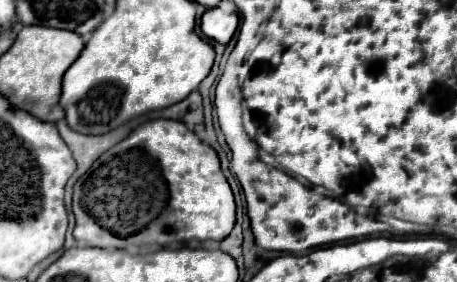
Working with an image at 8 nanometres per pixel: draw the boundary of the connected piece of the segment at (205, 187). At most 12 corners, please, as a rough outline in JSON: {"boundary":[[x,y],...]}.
{"boundary":[[145,120],[75,182],[73,236],[125,248],[169,204],[169,242],[227,238],[217,152]]}

